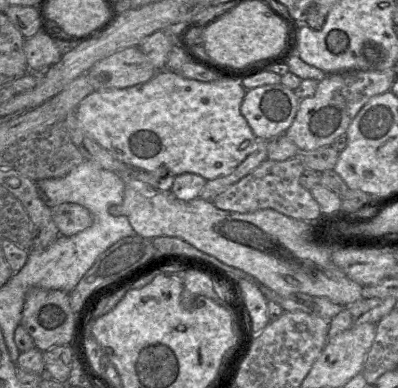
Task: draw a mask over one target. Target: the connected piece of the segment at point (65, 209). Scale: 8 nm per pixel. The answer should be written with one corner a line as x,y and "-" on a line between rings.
69,202
50,206
53,220
60,235
75,235
90,227
93,223
91,212
80,204

